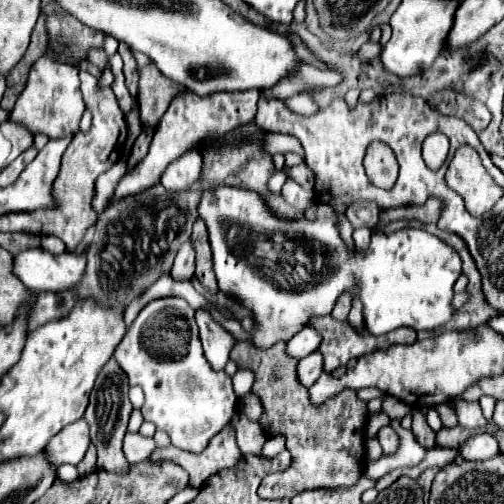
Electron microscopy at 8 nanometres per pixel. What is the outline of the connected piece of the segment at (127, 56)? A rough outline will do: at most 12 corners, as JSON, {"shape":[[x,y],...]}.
{"shape":[[120,43],[118,53],[124,59],[126,87],[132,97],[138,89],[136,61],[126,43]]}

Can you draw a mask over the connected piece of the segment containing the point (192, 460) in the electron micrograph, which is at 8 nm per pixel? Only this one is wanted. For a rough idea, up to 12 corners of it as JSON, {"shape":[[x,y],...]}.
{"shape":[[232,425],[202,453],[156,449],[150,459],[174,461],[200,489],[212,473],[242,457]]}

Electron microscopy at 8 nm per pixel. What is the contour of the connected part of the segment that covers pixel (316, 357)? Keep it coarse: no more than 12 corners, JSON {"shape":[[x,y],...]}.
{"shape":[[310,353],[298,363],[298,377],[304,387],[324,373],[322,353]]}

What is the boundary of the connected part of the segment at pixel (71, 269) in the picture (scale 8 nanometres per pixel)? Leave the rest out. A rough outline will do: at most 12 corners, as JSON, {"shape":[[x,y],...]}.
{"shape":[[44,249],[14,255],[12,273],[32,291],[64,291],[84,255]]}

